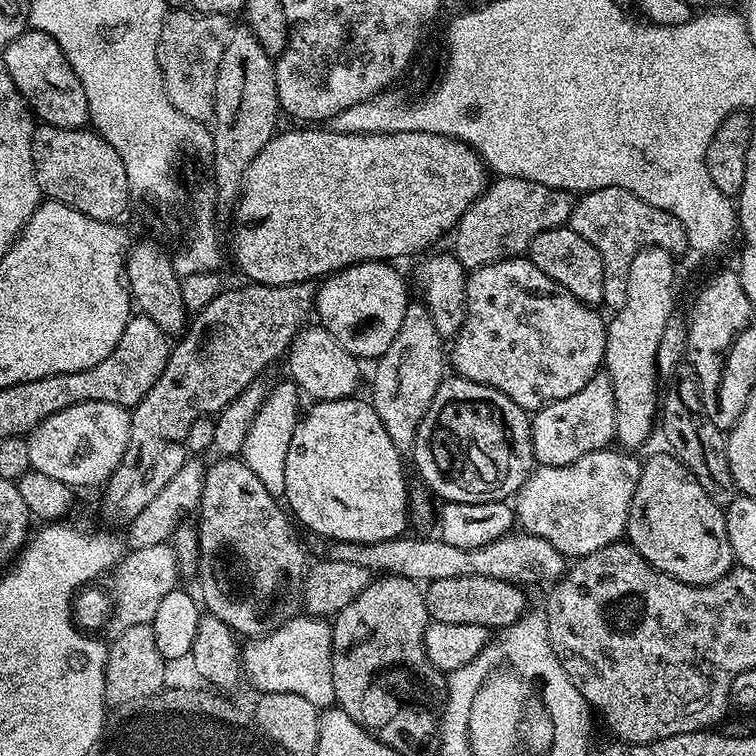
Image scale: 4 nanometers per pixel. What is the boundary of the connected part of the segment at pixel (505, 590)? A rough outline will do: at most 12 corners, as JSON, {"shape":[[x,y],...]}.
{"shape":[[498,578],[431,581],[428,614],[458,626],[509,628],[525,589]]}

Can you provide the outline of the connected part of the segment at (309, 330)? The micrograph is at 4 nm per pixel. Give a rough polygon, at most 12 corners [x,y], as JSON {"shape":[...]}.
{"shape":[[305,326],[287,375],[313,401],[357,395],[361,361],[324,327]]}

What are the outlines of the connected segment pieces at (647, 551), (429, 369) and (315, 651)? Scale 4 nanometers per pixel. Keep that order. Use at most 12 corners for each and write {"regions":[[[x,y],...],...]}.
{"regions":[[[667,451],[643,461],[627,543],[687,584],[734,566],[724,521]],[[410,302],[375,361],[372,409],[401,450],[446,379],[446,344]],[[301,614],[242,648],[255,691],[336,704],[332,625]]]}

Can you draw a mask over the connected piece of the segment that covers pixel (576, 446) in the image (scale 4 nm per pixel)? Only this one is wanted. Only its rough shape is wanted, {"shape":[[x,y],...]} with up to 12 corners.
{"shape":[[598,374],[531,417],[537,465],[616,440],[614,386]]}

